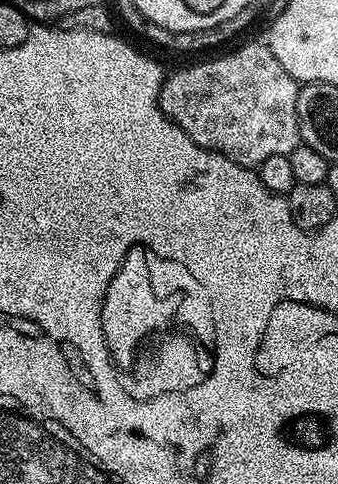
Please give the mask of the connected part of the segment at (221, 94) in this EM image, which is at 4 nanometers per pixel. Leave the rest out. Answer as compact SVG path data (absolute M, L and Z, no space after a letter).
M243 45L224 57L215 57L212 61L203 61L200 65L191 65L188 69L179 69L164 80L159 92L159 106L163 113L193 143L205 147L214 153L225 155L238 165L257 167L273 155L287 155L301 144L299 124L297 123L297 95L300 82L296 81L273 55L266 45Z

